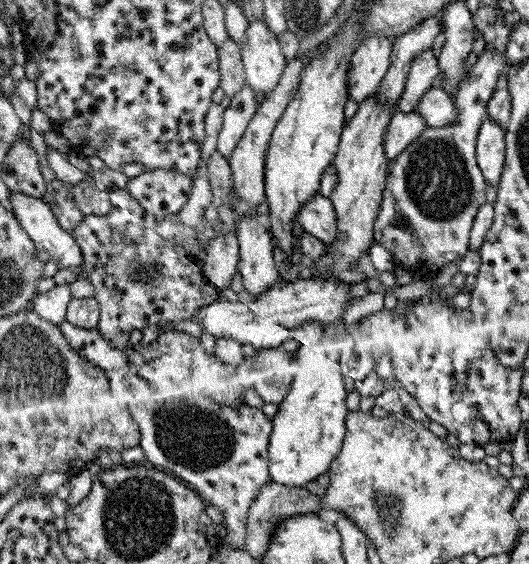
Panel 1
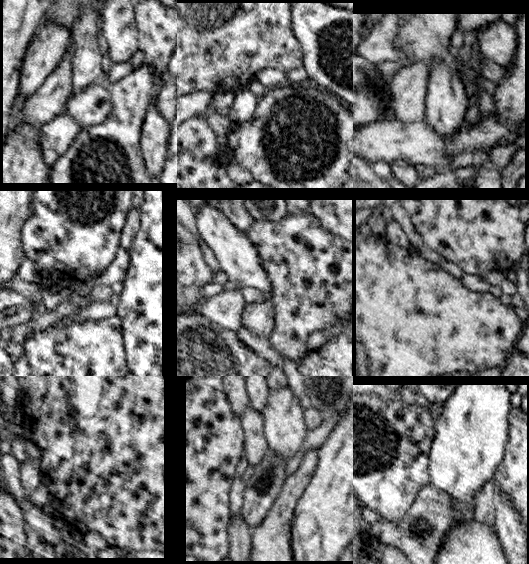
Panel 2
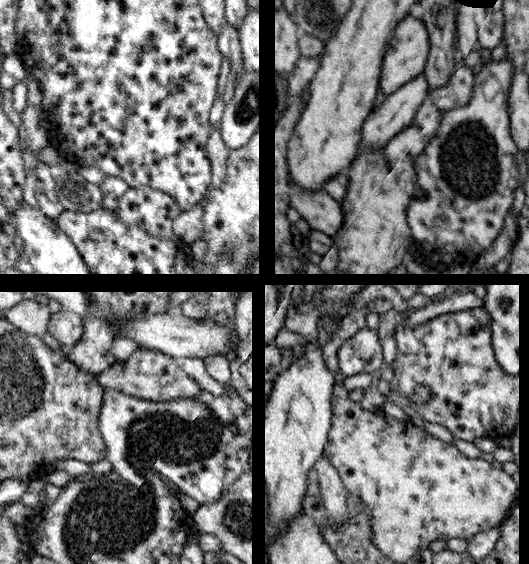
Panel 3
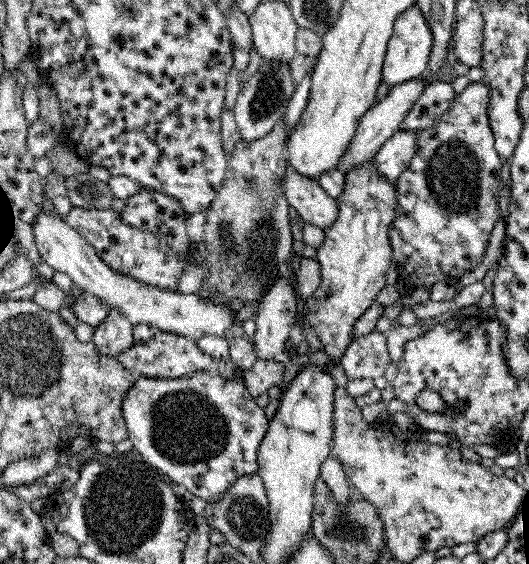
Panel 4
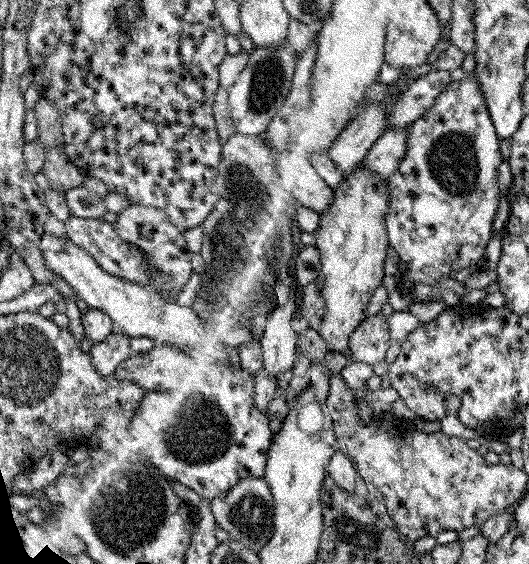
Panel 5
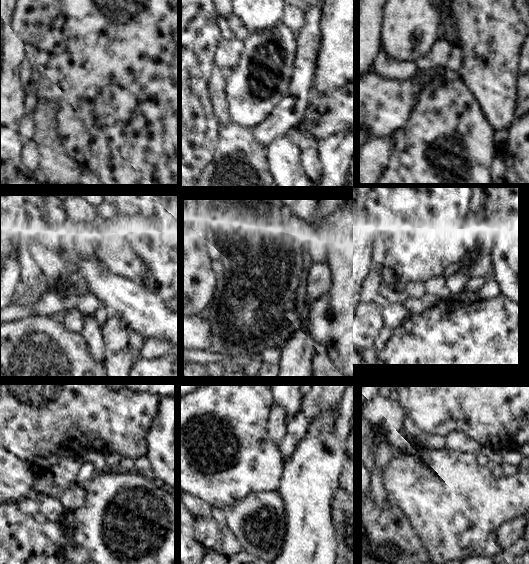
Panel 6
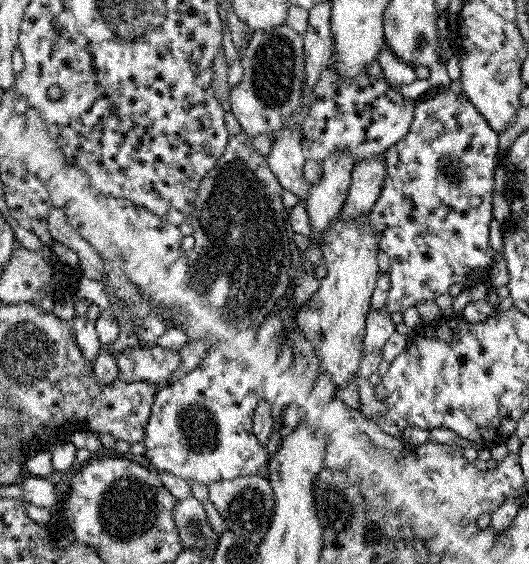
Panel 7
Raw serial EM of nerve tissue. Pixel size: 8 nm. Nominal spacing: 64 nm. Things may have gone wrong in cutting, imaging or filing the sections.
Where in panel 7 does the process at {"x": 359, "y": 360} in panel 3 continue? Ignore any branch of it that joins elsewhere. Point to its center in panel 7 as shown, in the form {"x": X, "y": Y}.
{"x": 380, "y": 327}

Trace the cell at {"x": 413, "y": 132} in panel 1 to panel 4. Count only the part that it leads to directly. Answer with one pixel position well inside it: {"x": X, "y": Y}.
{"x": 392, "y": 160}

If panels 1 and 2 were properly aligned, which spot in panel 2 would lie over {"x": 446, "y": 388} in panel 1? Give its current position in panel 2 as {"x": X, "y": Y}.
{"x": 450, "y": 220}

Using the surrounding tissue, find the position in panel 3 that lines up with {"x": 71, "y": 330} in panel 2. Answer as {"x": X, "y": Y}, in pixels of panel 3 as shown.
{"x": 434, "y": 319}

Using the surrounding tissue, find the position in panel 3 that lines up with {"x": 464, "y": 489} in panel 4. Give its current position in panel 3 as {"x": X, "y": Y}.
{"x": 460, "y": 481}

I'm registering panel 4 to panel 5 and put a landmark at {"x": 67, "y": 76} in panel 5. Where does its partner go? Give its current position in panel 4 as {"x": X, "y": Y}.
{"x": 66, "y": 65}

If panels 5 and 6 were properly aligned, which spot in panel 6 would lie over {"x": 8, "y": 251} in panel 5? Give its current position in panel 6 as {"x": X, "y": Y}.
{"x": 22, "y": 256}

